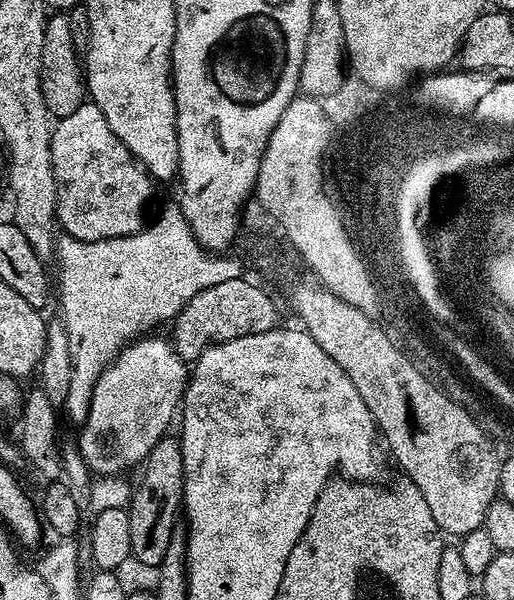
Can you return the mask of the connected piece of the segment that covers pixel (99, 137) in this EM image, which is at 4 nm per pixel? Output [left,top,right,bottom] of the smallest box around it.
[51,102,152,240]

